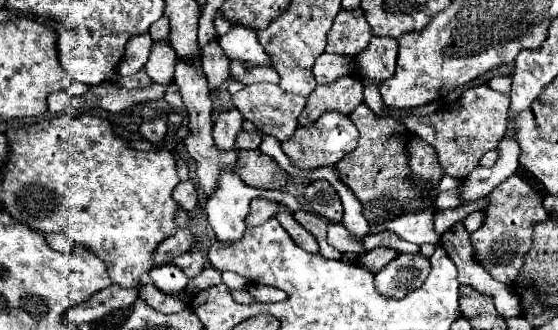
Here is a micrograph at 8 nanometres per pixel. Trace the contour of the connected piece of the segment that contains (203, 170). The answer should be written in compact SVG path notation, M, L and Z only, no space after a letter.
M176 61L174 83L180 87L180 95L182 95L182 101L186 105L186 111L188 111L190 135L184 139L184 145L186 145L186 151L196 159L196 165L198 165L196 173L198 173L198 179L200 179L200 187L210 195L216 189L216 179L218 179L220 171L222 169L230 169L230 171L234 169L238 151L222 151L222 149L216 147L216 143L212 139L212 101L208 97L210 91L208 91L206 75L200 73L198 69L190 67L184 61Z

